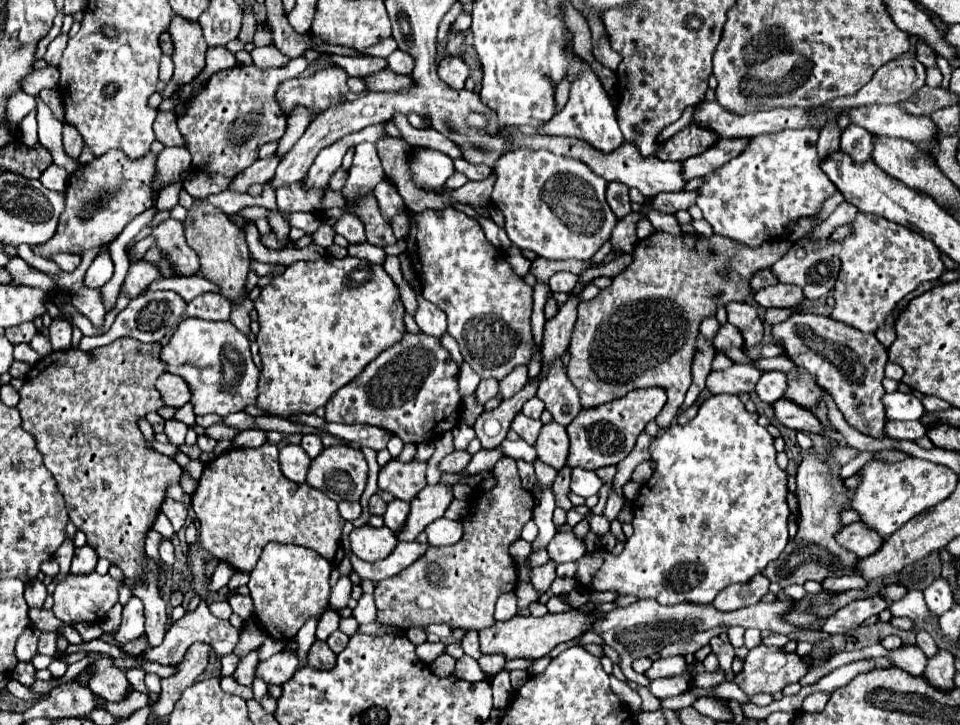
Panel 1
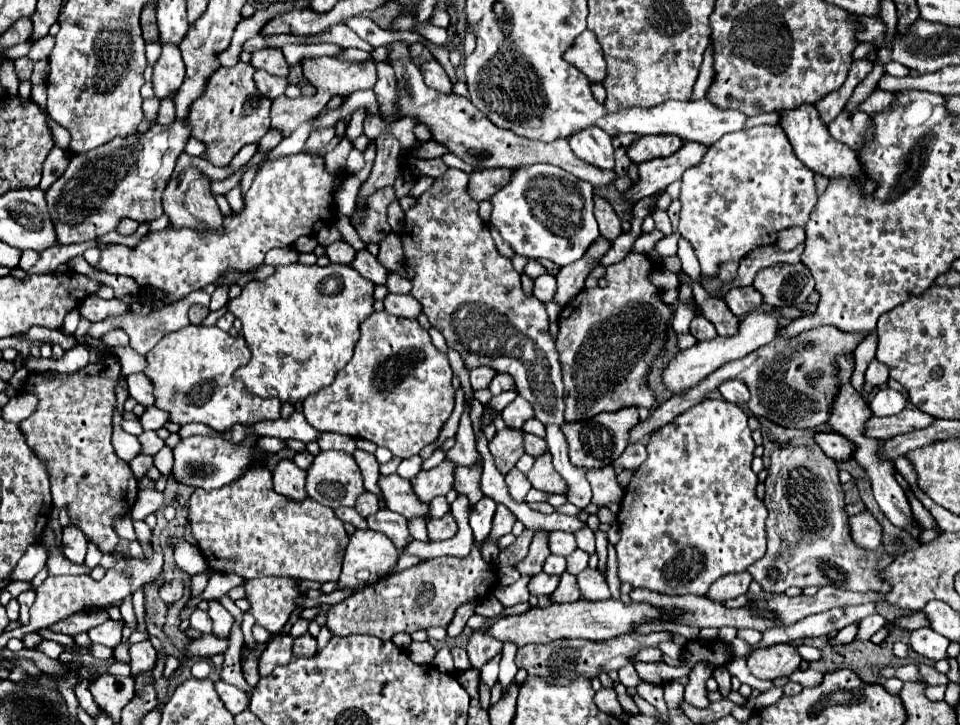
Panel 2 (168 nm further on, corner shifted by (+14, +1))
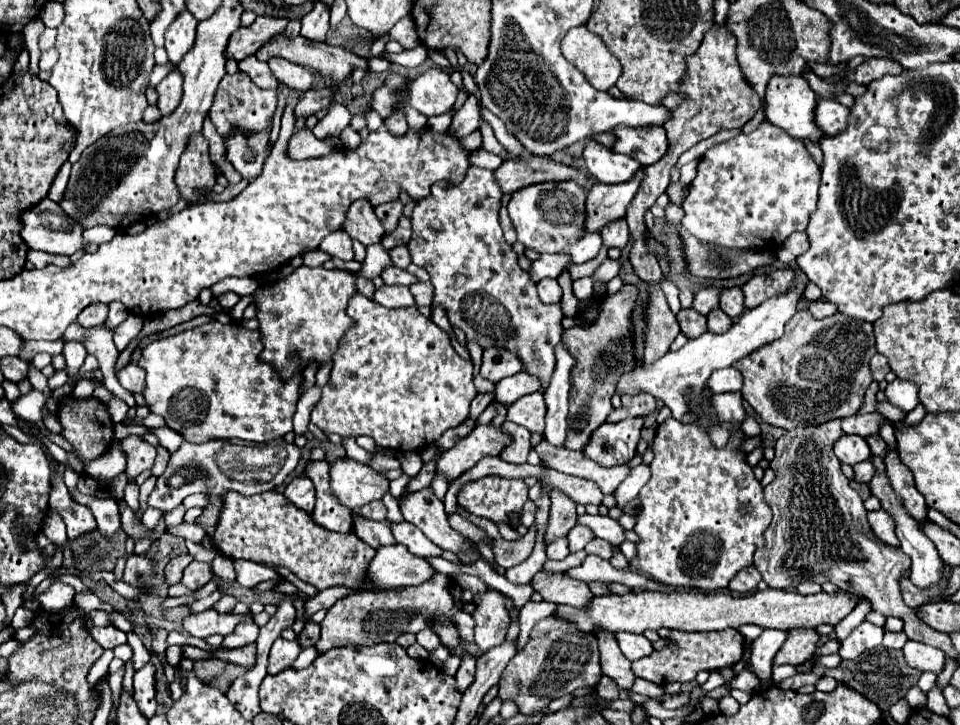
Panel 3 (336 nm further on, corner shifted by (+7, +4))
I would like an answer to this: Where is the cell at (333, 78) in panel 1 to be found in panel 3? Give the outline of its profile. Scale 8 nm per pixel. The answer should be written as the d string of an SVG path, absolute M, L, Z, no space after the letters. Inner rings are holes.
M255 55L239 61L239 71L247 73L249 79L263 89L277 89L279 87L279 81L275 79L275 75L271 75L271 69L267 67L267 63L259 61Z

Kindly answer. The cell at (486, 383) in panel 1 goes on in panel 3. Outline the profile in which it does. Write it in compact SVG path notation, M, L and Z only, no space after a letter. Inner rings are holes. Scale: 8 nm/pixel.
M487 347L483 349L483 361L481 361L481 375L493 383L499 379L511 377L523 369L521 359L517 353L507 351L503 347Z

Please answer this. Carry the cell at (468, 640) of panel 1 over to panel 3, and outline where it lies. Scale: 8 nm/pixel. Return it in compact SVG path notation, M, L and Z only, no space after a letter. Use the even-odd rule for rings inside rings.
M463 653L461 667L459 667L455 679L459 683L459 691L465 691L473 683L473 679L475 679L475 659L469 653Z

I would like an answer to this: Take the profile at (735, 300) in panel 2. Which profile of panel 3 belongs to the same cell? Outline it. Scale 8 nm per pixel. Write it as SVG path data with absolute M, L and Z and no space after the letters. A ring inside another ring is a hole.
M739 287L723 289L719 295L719 309L727 313L731 319L739 317L743 313L743 293Z

